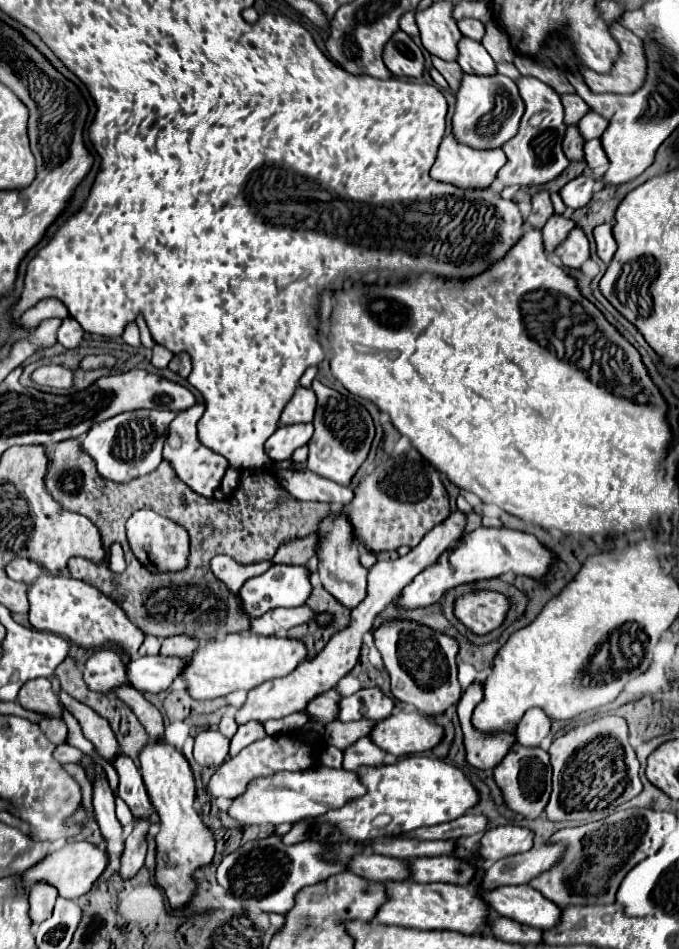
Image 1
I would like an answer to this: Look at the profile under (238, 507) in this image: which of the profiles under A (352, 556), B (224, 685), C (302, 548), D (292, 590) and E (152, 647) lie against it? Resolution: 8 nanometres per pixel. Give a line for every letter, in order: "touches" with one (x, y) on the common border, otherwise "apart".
A: touches (323, 520)
B: touches (220, 638)
C: touches (292, 541)
D: touches (240, 608)
E: touches (153, 635)

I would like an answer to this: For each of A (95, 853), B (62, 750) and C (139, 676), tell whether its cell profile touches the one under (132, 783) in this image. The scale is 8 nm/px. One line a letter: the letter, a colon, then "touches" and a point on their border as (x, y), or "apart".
A: apart
B: apart
C: apart

